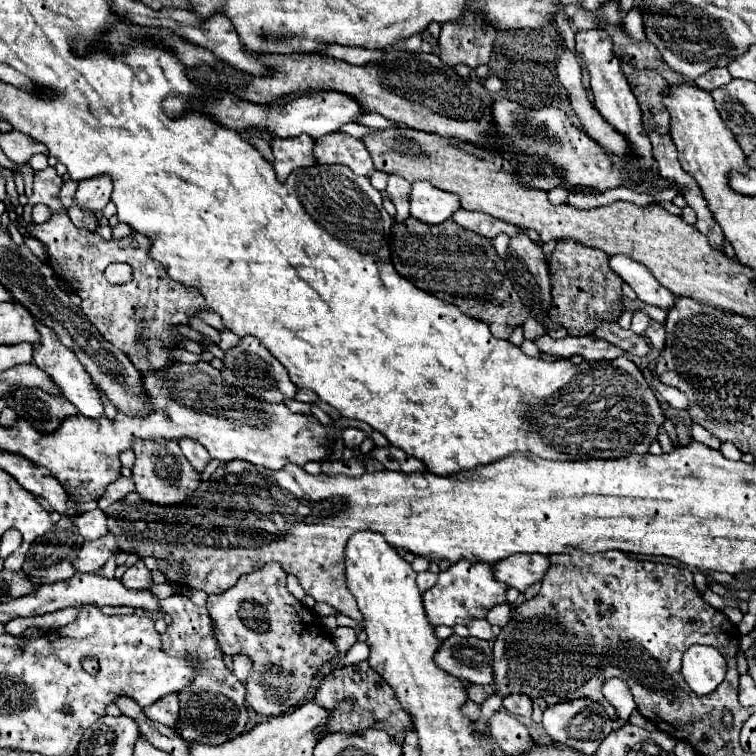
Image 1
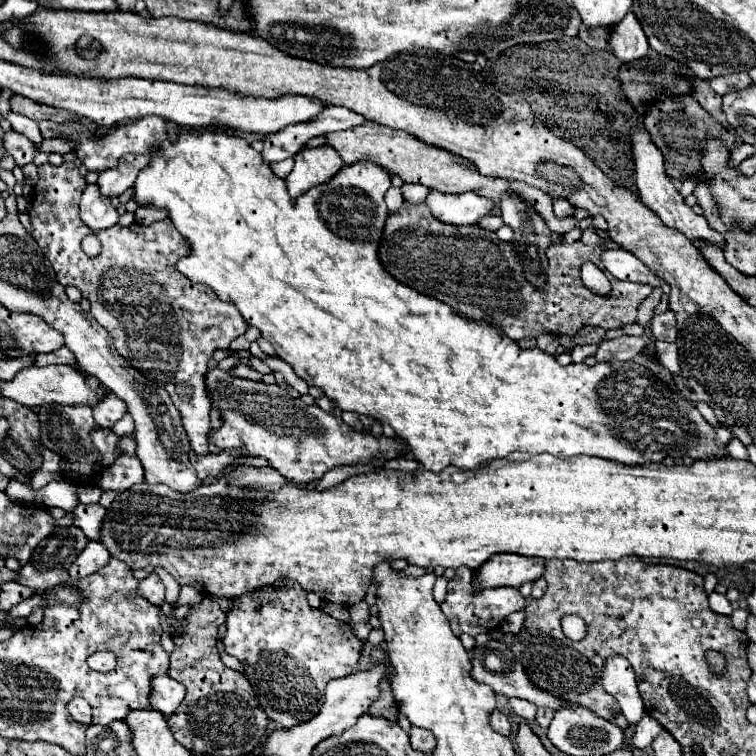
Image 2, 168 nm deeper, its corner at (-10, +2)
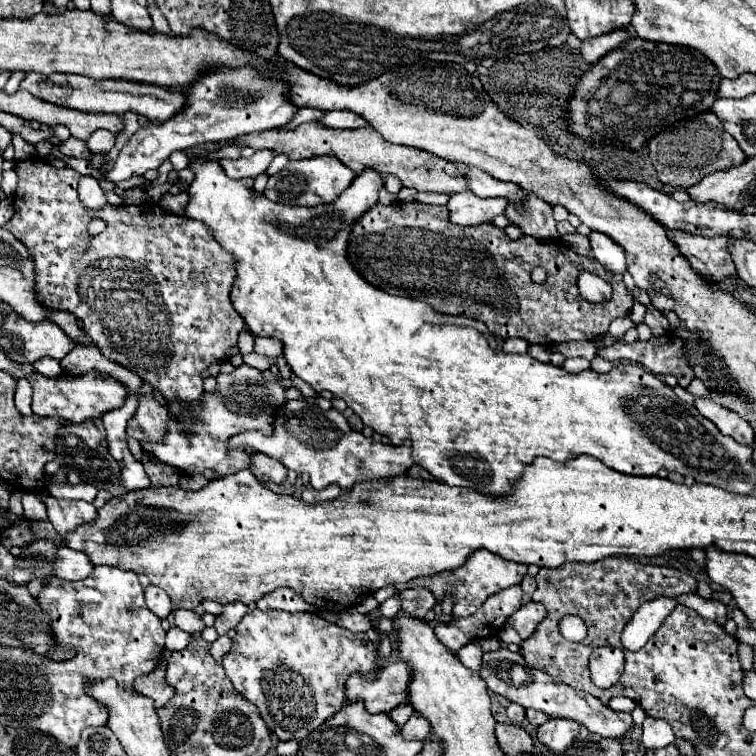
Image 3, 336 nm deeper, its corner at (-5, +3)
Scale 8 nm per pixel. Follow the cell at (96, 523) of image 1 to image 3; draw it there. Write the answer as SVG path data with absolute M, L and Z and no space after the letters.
M54 497L46 499L46 509L54 529L66 537L78 525L84 525L96 517L96 507L88 501L60 501Z

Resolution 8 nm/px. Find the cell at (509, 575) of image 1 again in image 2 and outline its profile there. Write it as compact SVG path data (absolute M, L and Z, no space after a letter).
M499 553L491 556L487 564L475 570L473 590L513 586L519 588L523 582L537 580L543 576L543 558L523 558L519 554Z

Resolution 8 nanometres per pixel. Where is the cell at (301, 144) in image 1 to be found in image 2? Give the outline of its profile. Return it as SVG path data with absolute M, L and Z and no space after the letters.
M331 146L301 150L295 154L295 166L285 178L291 198L299 198L309 188L329 182L343 168L343 160Z

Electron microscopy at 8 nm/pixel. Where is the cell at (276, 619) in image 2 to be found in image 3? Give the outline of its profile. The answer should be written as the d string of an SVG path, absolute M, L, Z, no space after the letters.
M252 609L248 611L242 621L238 623L236 627L236 635L232 639L232 649L224 655L222 659L222 665L224 665L224 671L226 671L226 677L232 681L234 689L238 693L242 693L248 701L252 701L258 709L260 709L260 715L262 719L266 721L268 729L272 733L278 735L278 739L282 741L288 741L288 739L304 739L310 731L314 731L316 727L320 727L328 717L332 717L336 711L340 711L340 707L344 705L344 689L342 689L342 683L346 681L346 677L354 671L376 671L378 665L376 665L376 647L374 643L366 637L366 633L350 633L348 629L344 627L338 627L334 623L328 623L324 621L322 617L314 615L314 613L302 613L302 611L296 611L296 613L290 613L290 611L278 611L278 609L270 609L270 611L260 611L260 609Z

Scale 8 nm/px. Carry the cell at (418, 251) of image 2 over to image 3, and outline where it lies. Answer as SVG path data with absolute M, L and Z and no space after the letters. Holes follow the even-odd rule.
M392 203L392 205L374 205L370 213L362 215L362 219L354 225L348 255L358 273L370 281L372 285L384 289L390 295L420 299L432 305L440 313L450 315L466 315L482 321L494 337L522 337L530 345L554 345L564 341L592 341L604 333L612 319L626 317L634 305L634 297L624 287L620 275L612 275L606 271L596 259L580 257L572 249L568 249L562 241L538 241L534 237L520 237L512 241L504 229L494 227L490 223L460 227L450 223L448 209L440 205L424 205L424 203ZM534 267L546 269L548 277L544 283L534 283L530 279L530 271ZM578 271L594 271L602 279L612 285L612 299L606 303L588 303L580 297L576 279Z

